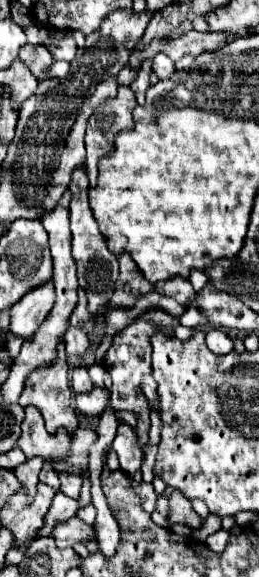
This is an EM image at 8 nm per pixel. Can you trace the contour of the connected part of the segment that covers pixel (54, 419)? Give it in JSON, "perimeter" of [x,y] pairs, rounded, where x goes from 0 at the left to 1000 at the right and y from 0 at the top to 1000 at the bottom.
{"perimeter":[[[247,596],[224,600],[220,627],[181,638],[151,638],[124,645],[100,659],[97,674],[81,681],[77,695],[97,702],[135,702],[151,705],[151,712],[174,723],[181,733],[181,747],[189,750],[220,750],[220,744],[259,744],[266,750],[282,750],[305,740],[305,723],[290,716],[290,702],[282,702],[282,685],[266,676],[263,643],[255,633],[259,619]]]}

